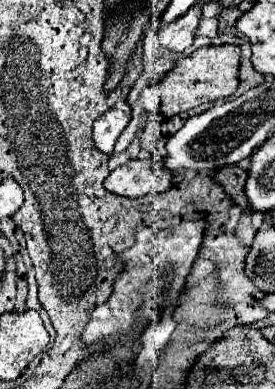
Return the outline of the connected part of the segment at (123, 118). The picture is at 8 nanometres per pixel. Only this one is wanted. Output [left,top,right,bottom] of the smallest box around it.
[93,95,131,157]

